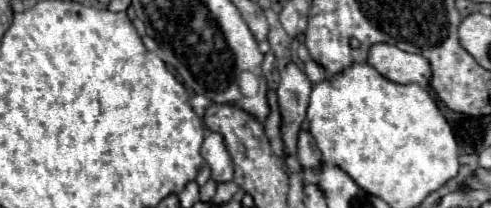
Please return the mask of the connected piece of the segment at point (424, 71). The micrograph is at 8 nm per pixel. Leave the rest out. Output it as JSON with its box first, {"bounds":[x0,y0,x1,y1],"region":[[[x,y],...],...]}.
{"bounds":[368,43,432,87],"region":[[[388,43],[372,45],[368,63],[380,75],[384,75],[394,83],[418,83],[422,87],[428,87],[432,77],[432,69],[426,57],[418,53],[406,53],[396,45]]]}

